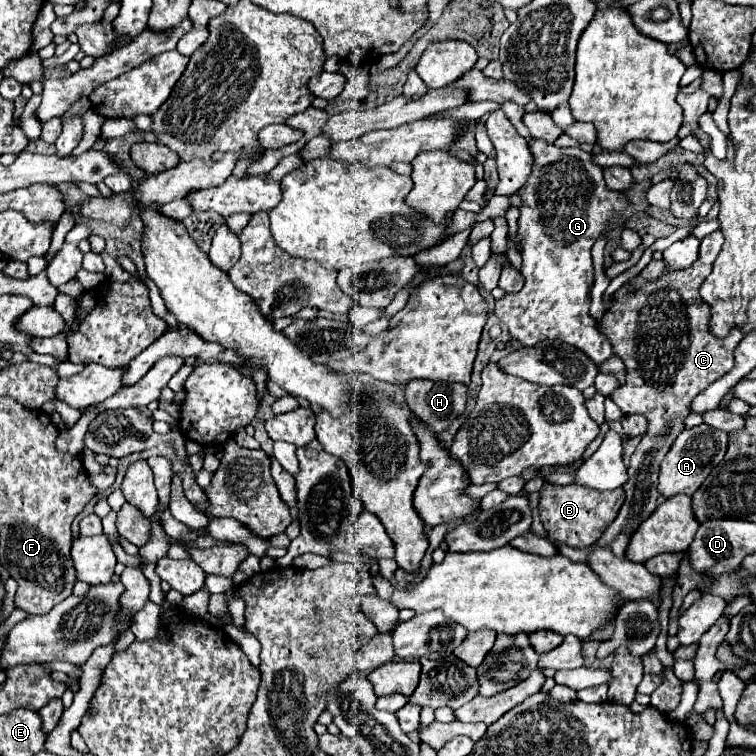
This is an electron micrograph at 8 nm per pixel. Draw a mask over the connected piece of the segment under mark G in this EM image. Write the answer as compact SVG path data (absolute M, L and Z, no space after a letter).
M537 138L529 142L529 148L535 158L533 170L525 186L517 192L523 200L517 240L521 244L525 286L517 294L505 294L497 300L493 314L523 346L559 338L581 348L599 366L613 350L609 340L597 332L597 322L589 314L589 292L595 282L591 248L613 218L625 216L631 202L625 194L607 188L603 168L593 162L589 152L581 148L557 148Z

